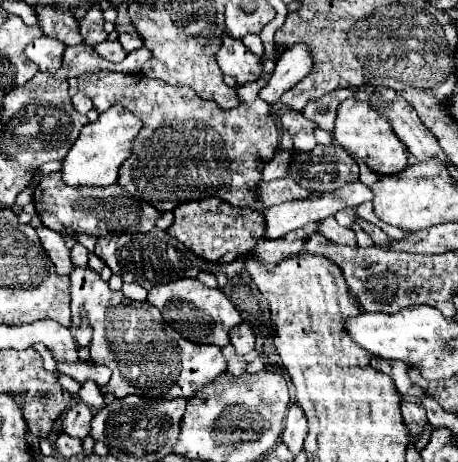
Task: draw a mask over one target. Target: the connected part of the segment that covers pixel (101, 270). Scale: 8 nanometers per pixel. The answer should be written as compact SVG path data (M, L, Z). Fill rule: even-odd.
M95 253L89 255L89 267L93 267L105 281L109 281L109 277L111 277L111 269L109 269L107 263L105 263L101 257L97 257Z

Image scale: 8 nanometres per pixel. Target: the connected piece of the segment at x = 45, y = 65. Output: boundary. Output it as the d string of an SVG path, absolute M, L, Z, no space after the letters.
M39 37L25 47L27 59L33 61L39 67L39 71L45 71L45 73L55 73L61 67L63 51L65 51L65 45L49 37Z

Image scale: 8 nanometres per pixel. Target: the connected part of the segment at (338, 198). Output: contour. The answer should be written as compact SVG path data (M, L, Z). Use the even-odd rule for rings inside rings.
M359 181L357 183L349 183L341 189L335 189L335 191L329 191L329 193L323 193L319 195L317 199L309 199L309 201L293 201L293 203L281 203L281 205L273 205L265 211L265 221L267 221L267 229L265 229L265 239L267 241L277 241L277 239L283 239L289 231L293 229L301 229L309 223L315 223L319 219L325 219L325 217L331 217L335 211L339 209L345 209L345 207L355 207L357 203L363 203L363 201L371 201L371 191L369 187L361 185Z

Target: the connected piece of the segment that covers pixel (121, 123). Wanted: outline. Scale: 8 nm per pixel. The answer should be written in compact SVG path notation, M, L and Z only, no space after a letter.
M121 105L109 107L105 113L99 115L95 123L87 123L81 129L73 147L69 149L69 153L61 161L61 177L65 185L71 187L113 185L117 181L117 167L129 157L131 143L137 137L139 129L141 129L141 121L133 113L127 113L127 109L123 109Z

